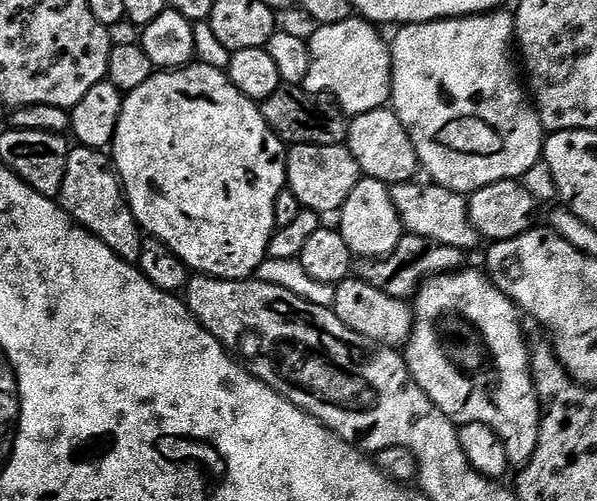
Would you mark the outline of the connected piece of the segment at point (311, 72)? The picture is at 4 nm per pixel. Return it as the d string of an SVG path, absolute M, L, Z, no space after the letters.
M349 18L337 24L321 24L315 31L312 41L309 39L306 44L309 58L303 91L329 92L336 99L337 106L345 112L343 115L348 118L385 107L392 95L392 58L386 40L376 33L379 32L377 25L363 18Z

